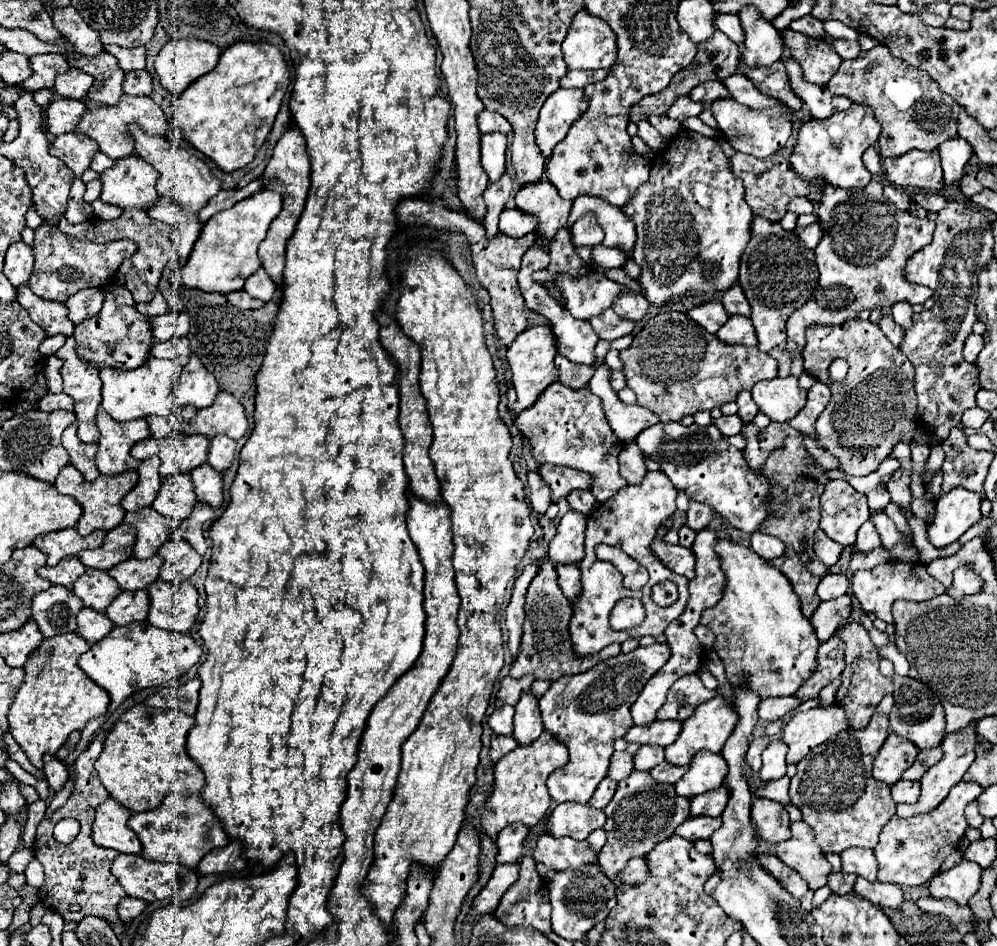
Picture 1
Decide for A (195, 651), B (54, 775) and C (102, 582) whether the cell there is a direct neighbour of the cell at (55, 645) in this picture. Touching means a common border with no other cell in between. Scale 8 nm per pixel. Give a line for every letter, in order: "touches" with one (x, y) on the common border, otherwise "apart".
A: touches (92, 679)
B: touches (43, 756)
C: apart

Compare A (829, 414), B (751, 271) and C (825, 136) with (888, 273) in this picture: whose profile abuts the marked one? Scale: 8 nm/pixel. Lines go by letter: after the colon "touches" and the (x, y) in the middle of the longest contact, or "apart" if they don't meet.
A: touches (824, 324)
B: touches (809, 298)
C: touches (839, 186)

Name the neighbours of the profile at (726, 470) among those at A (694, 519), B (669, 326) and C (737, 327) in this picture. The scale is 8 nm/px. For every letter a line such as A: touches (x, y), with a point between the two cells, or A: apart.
A: touches (705, 503)
B: touches (669, 421)
C: apart

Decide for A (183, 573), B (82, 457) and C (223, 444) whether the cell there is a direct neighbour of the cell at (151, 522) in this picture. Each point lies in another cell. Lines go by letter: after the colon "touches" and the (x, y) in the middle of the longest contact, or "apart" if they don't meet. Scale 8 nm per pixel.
A: touches (163, 542)
B: apart
C: apart

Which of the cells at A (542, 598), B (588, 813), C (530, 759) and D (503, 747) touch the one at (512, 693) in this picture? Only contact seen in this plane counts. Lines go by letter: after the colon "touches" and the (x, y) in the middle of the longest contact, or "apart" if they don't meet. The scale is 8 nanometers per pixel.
A: touches (522, 677)
B: apart
C: apart
D: apart

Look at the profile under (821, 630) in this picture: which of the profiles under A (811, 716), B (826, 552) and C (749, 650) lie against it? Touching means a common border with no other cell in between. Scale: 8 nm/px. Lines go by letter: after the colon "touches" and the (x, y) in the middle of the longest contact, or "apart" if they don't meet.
A: apart
B: apart
C: touches (814, 631)

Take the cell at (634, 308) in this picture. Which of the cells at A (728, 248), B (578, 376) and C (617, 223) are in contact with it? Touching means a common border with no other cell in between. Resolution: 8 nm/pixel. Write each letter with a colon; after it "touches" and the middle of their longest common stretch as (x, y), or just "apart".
A: touches (644, 299)
B: apart
C: apart

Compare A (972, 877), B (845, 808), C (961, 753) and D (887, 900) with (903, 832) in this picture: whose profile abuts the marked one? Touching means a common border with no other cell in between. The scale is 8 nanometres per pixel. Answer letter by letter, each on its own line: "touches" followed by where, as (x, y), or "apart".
A: touches (932, 877)
B: touches (881, 830)
C: touches (933, 808)
D: touches (890, 882)

